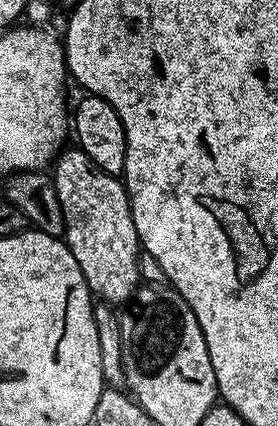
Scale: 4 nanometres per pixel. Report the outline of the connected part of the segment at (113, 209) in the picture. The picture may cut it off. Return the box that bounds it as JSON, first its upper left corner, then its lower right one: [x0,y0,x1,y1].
[50,146,142,305]

